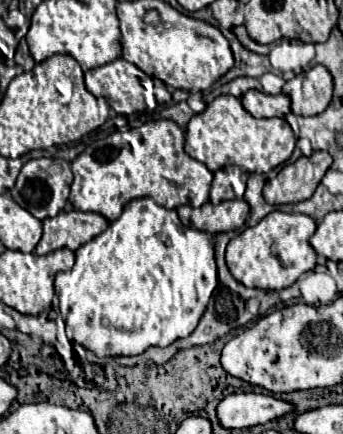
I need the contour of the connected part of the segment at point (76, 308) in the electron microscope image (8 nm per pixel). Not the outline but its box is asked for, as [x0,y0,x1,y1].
[55,197,220,357]

